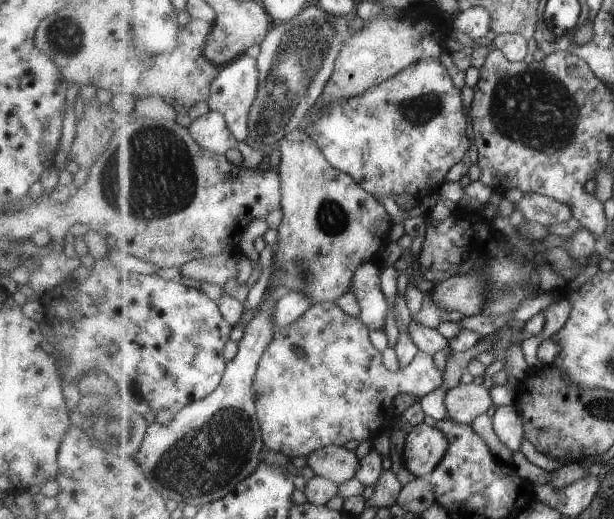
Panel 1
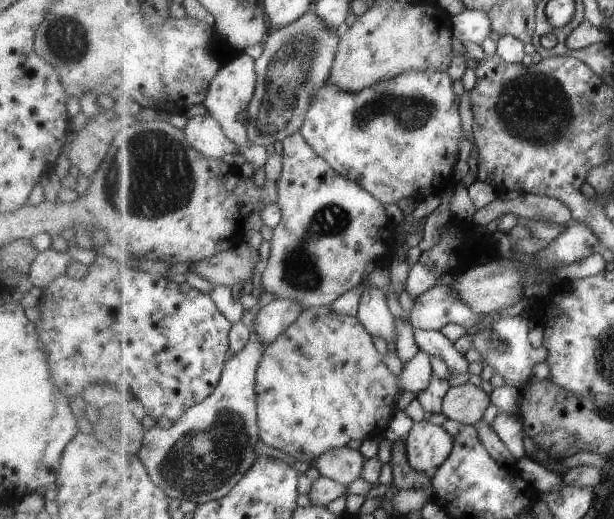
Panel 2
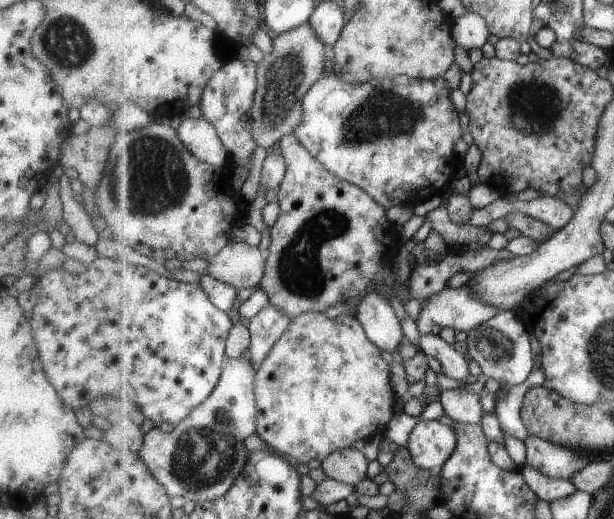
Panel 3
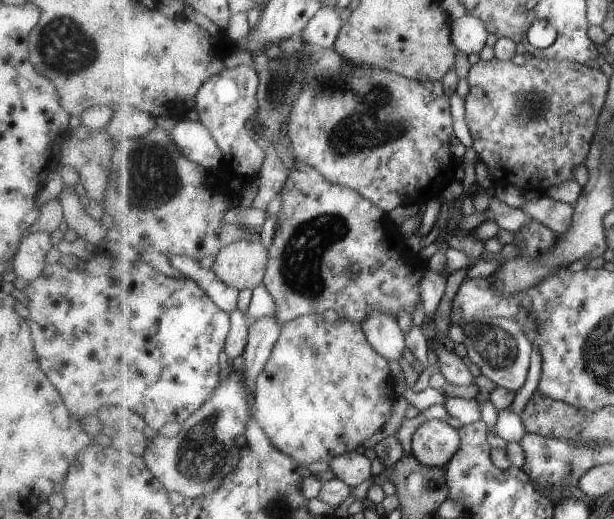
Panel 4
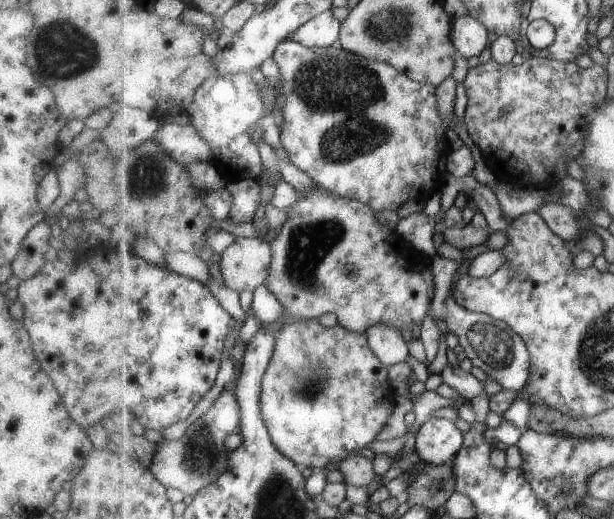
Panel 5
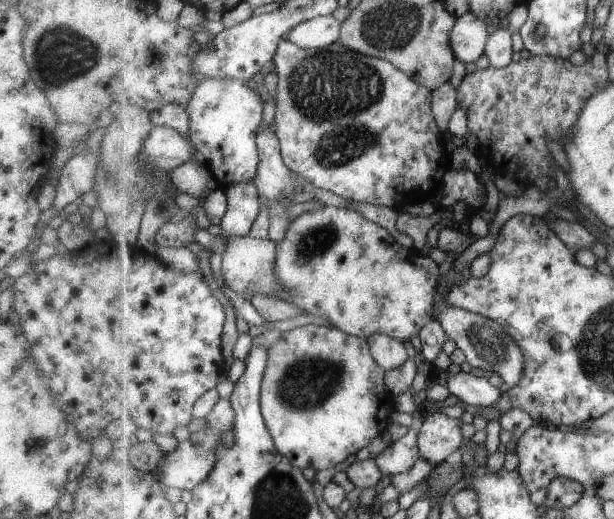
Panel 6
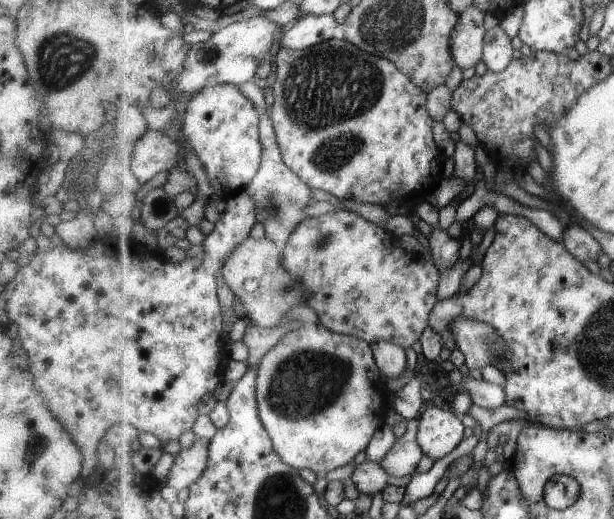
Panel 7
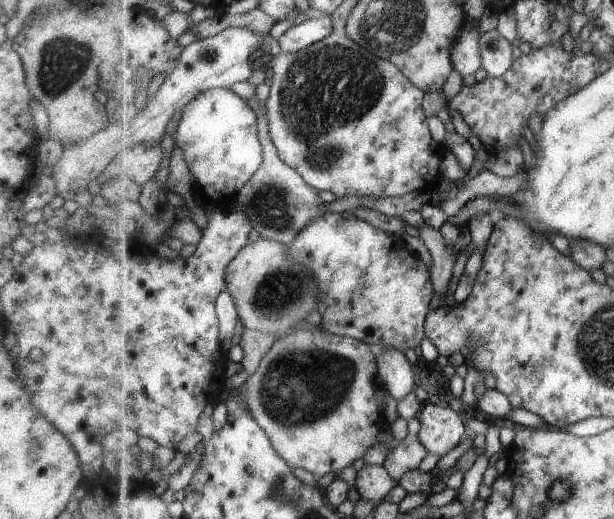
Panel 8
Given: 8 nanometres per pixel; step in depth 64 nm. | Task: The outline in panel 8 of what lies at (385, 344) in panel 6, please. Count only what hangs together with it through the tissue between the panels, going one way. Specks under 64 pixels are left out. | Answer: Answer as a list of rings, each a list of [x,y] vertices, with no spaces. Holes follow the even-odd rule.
[[[387,347],[385,350],[376,350],[378,375],[382,387],[396,400],[403,400],[409,392],[416,388],[413,365],[407,360],[403,351]]]

